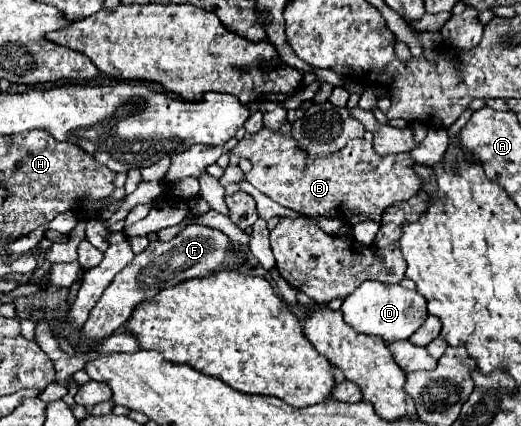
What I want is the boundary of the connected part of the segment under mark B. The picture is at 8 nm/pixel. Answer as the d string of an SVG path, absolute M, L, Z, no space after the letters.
M287 122L281 132L273 132L269 128L255 134L247 132L229 152L229 155L251 160L253 168L245 178L281 206L313 218L321 214L337 218L339 212L339 216L349 224L357 224L361 220L381 222L381 214L387 206L409 200L409 196L413 196L421 186L421 178L413 172L413 158L407 152L379 156L373 152L371 142L359 138L347 142L343 150L331 156L309 158L295 146L289 128L291 122Z

